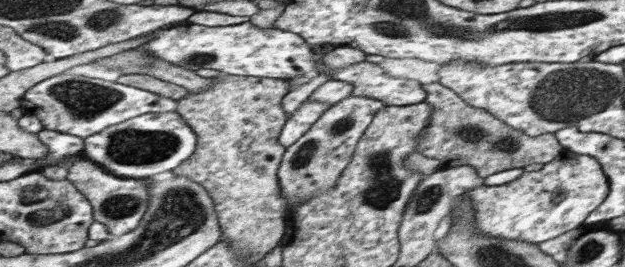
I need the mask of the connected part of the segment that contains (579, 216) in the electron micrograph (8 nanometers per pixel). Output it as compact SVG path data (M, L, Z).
M564 149L557 158L542 164L542 168L538 171L522 172L518 178L506 184L477 187L463 194L462 199L473 209L468 213L474 215L476 230L489 238L539 244L556 238L565 231L576 230L583 226L587 215L604 201L607 193L608 182L600 164L592 156L576 154Z

